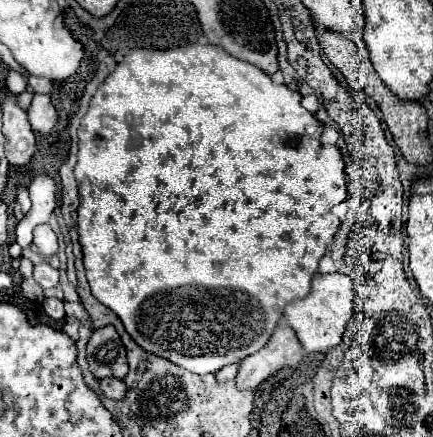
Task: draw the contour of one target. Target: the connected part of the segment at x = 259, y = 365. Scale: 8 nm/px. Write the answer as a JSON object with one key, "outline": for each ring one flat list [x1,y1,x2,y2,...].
{"outline":[[277,325,273,337,265,345,265,349,253,353,253,357,245,357,239,365,237,387,239,389,255,389,269,375,277,373,283,367,297,365,301,361,301,343,295,331,289,325]]}

